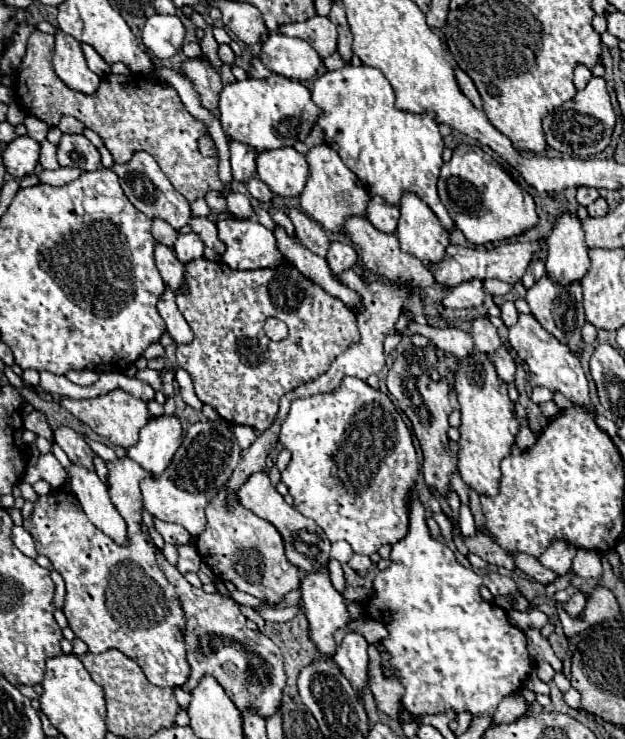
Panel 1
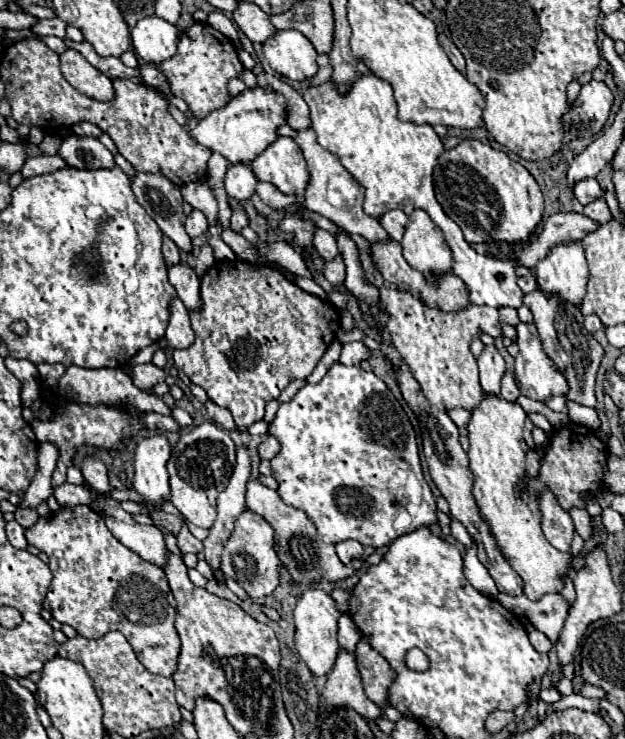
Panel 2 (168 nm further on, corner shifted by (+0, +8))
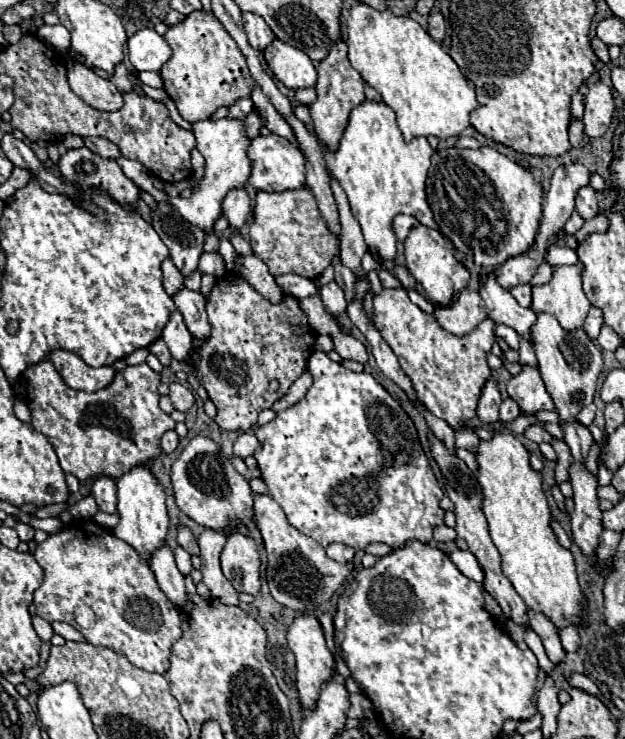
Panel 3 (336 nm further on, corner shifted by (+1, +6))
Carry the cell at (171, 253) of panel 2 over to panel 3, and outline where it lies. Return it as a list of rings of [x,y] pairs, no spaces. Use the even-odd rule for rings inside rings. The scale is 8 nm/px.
[[[164,260],[162,262],[162,272],[164,272],[164,290],[174,296],[178,290],[182,290],[184,286],[184,278],[182,274],[176,270],[176,266],[172,266],[172,260]]]

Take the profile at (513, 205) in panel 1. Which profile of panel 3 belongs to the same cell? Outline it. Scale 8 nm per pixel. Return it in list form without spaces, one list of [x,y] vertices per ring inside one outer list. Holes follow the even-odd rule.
[[[444,148],[432,156],[426,196],[438,230],[478,268],[496,268],[532,246],[542,218],[542,186],[496,148]]]

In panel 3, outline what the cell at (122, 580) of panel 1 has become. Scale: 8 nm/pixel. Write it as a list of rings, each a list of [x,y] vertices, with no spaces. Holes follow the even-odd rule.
[[[74,520],[72,524],[68,524],[60,534],[50,534],[42,544],[38,544],[34,548],[34,560],[40,564],[40,568],[44,570],[44,580],[42,584],[36,588],[34,592],[34,604],[36,604],[36,614],[40,618],[44,618],[46,622],[54,622],[54,620],[60,620],[60,622],[66,622],[70,626],[74,626],[78,632],[82,632],[82,636],[94,644],[94,646],[104,646],[104,648],[110,648],[114,650],[116,654],[128,658],[136,668],[142,668],[142,670],[148,670],[148,672],[158,672],[158,674],[164,674],[168,668],[170,668],[170,648],[172,644],[180,638],[182,630],[180,630],[180,614],[176,610],[176,606],[172,606],[172,602],[168,602],[168,598],[164,598],[164,592],[156,586],[156,580],[154,580],[154,574],[150,570],[150,566],[144,566],[144,562],[140,562],[140,558],[136,558],[136,550],[132,550],[130,546],[124,546],[124,542],[120,542],[118,538],[112,538],[112,532],[106,532],[104,528],[96,526],[92,520]],[[82,610],[92,610],[92,618],[82,618]]]

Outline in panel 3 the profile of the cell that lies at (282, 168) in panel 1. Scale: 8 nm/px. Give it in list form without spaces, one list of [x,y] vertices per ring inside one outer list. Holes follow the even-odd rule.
[[[276,134],[254,138],[248,146],[248,158],[252,166],[248,182],[256,190],[284,192],[284,190],[298,190],[304,186],[304,158],[300,158],[300,150],[296,150],[296,146],[286,138]]]

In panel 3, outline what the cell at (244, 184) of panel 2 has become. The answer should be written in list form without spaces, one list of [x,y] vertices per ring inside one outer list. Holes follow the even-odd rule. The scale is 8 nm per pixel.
[[[236,188],[226,194],[226,198],[222,202],[222,216],[228,220],[230,228],[234,228],[234,230],[240,230],[246,222],[250,222],[250,218],[252,218],[250,198],[244,188]]]

